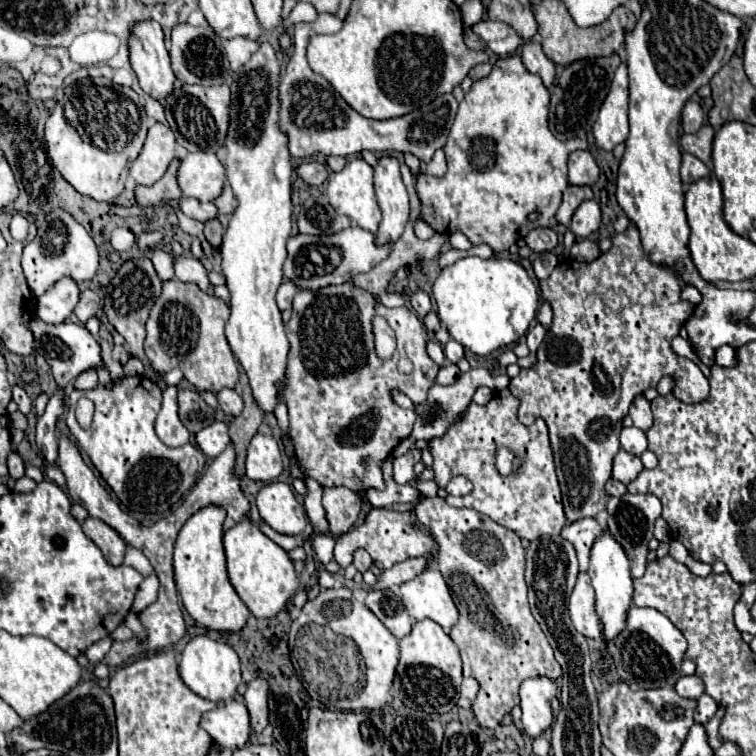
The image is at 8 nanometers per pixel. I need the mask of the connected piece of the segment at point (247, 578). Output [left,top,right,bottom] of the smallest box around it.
[224,520,300,618]

